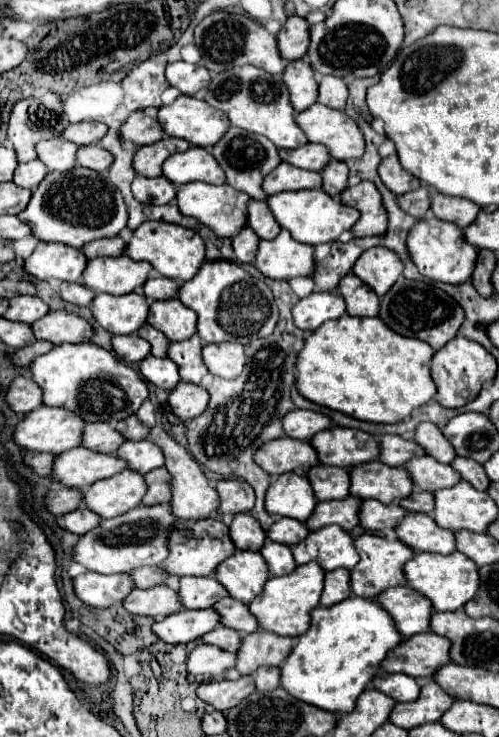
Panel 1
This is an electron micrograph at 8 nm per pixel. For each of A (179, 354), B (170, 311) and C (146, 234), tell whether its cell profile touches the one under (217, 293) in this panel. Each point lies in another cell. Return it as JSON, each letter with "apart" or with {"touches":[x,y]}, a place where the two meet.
{"A":{"touches":[200,338]},"B":{"touches":[191,310]},"C":{"touches":[197,272]}}

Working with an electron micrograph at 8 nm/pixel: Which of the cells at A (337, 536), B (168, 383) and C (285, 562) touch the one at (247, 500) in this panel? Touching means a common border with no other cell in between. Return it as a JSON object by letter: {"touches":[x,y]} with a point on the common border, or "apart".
{"A":"apart","B":"apart","C":"apart"}

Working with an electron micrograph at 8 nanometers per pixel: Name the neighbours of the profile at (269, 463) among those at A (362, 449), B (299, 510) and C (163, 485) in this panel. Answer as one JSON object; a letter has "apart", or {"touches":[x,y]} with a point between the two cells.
{"A":{"touches":[315,452]},"B":{"touches":[283,473]},"C":"apart"}

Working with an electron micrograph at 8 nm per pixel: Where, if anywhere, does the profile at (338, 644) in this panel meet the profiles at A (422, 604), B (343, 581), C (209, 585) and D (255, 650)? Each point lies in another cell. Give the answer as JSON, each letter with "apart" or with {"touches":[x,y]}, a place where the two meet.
{"A":{"touches":[390,617]},"B":{"touches":[335,603]},"C":"apart","D":{"touches":[287,653]}}

